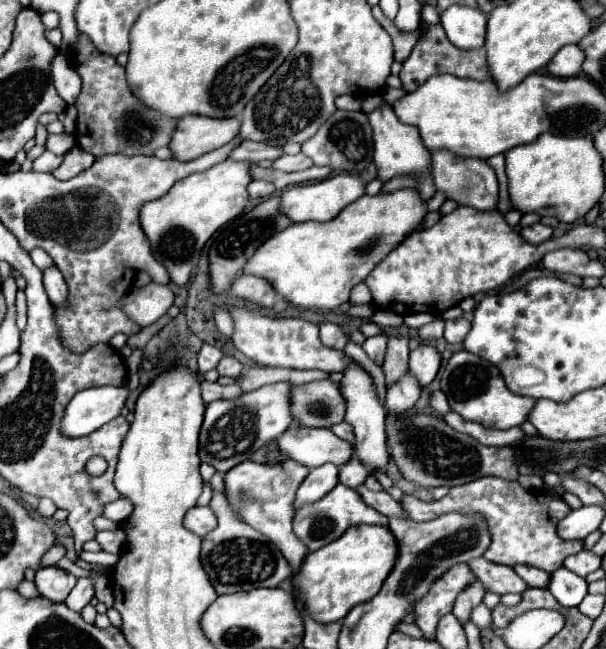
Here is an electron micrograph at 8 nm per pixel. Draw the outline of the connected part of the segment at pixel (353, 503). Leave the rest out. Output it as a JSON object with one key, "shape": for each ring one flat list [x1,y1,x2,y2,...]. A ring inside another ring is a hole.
{"shape":[[338,484,336,488,332,488,330,494,326,494,322,500,314,504,302,504,302,508,296,510,294,514,294,532,310,550,318,550,338,540,350,526,358,526,358,524,380,524,380,526,384,524,386,526,388,520,386,516,382,516,380,512,364,504,356,490,346,488,344,484]]}

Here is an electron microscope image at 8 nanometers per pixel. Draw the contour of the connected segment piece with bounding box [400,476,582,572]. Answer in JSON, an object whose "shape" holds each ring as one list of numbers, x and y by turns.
{"shape":[[480,478,462,486,450,488,450,492,434,502,424,502,414,498,412,494,404,494,400,500,408,518,416,522,438,518,446,512,464,512,464,514,482,514,488,522,492,544,486,550,484,558,504,566,528,564,546,572,554,572,562,566,564,558,570,554,578,554,582,550,580,540,562,540,556,534,556,524,570,512,570,506,560,498,534,494,524,490,518,482,506,482,502,478]]}

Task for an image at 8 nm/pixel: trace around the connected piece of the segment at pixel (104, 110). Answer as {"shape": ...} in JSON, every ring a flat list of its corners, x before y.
{"shape":[[78,32,78,40,72,52,72,66,82,78,82,90,74,102,78,110,76,140,82,150,94,154,96,158,108,154,150,156,154,150,170,144,178,120,170,120,168,116,146,108,146,104,142,104,134,92,130,92,130,86,126,84,126,72,116,62,116,58,98,52,82,32]]}

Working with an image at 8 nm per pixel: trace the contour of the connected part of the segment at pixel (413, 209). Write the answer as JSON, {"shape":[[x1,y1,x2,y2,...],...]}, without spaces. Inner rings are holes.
{"shape":[[398,190,398,192,380,192,376,196,362,196,354,204,348,204,334,220,322,222,302,222,292,224,282,232,276,232,268,242,264,242,258,252,248,260,244,274,254,274,266,278,282,298,292,302,302,310,334,310,340,304,348,302,350,290,360,284,372,268,386,258,400,242,404,242,414,228,424,220,428,208,418,190]]}

